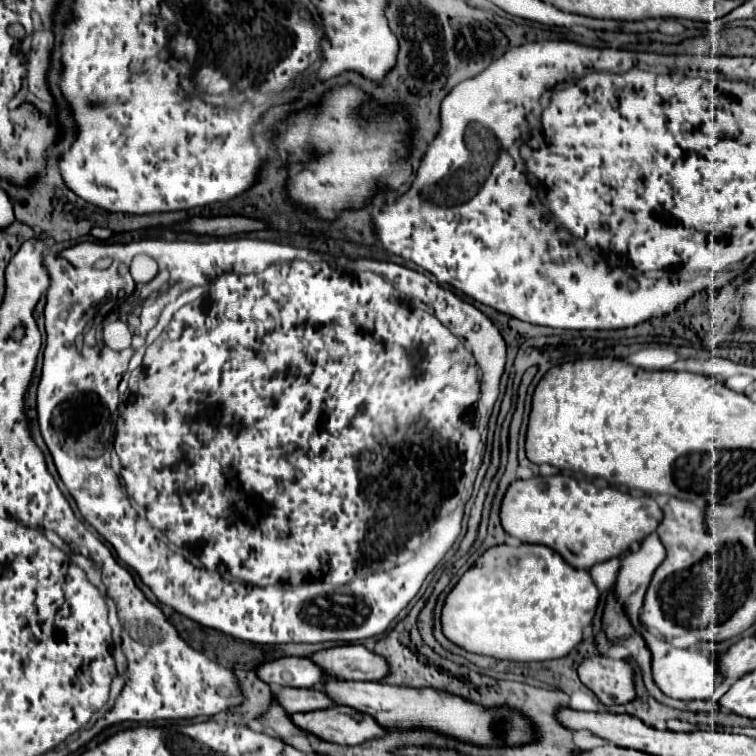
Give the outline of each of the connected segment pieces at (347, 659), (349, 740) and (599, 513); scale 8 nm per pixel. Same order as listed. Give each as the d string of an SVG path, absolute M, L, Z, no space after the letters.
M335 646L311 656L345 680L383 680L389 676L389 662L365 646Z
M335 706L329 710L291 714L291 720L299 728L323 740L343 744L343 746L359 746L363 742L377 740L387 734L385 728L381 728L377 720L373 720L373 716L353 710L349 706Z
M565 474L515 480L501 504L501 526L507 534L521 542L549 546L583 570L621 556L633 542L655 532L661 520L663 510L647 494L631 496L615 488L597 488L593 482Z

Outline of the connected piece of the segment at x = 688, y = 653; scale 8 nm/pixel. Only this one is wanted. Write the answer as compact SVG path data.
M637 624L639 632L645 636L649 650L653 652L653 678L657 678L657 686L673 698L681 700L717 700L717 688L723 684L723 676L719 672L719 664L715 656L705 656L701 650L693 648L675 648L659 636L653 636L645 626Z

